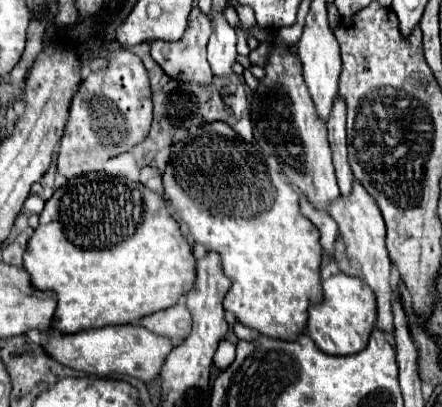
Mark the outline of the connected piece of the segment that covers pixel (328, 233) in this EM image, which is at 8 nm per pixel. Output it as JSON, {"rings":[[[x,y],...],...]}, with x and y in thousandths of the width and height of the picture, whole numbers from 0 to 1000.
{"rings":[[[681,486],[681,526],[695,531],[722,560],[722,570],[726,570],[726,604],[753,634],[758,629],[758,590],[762,590],[762,550],[758,550],[758,541],[744,526],[735,526],[735,521],[713,516],[695,496],[695,486]]]}

